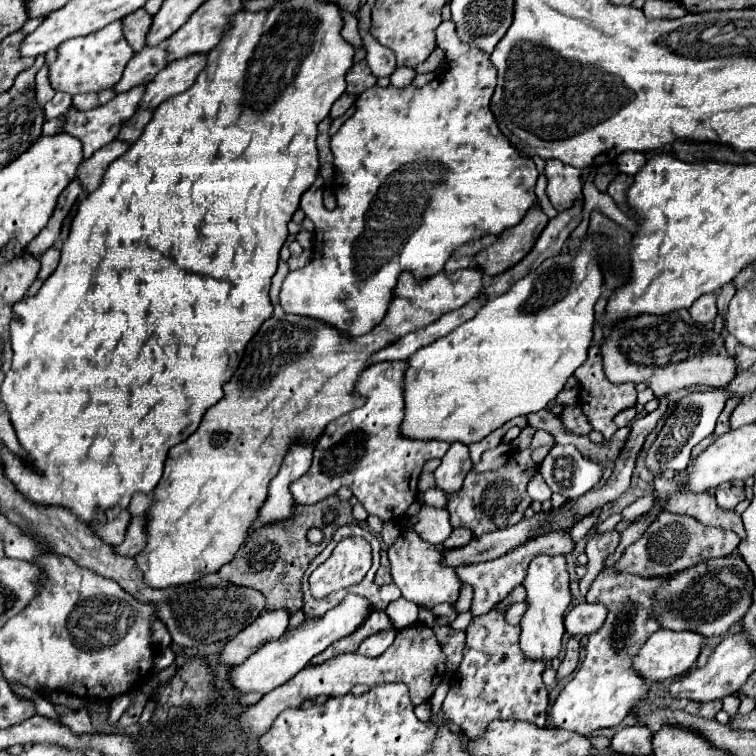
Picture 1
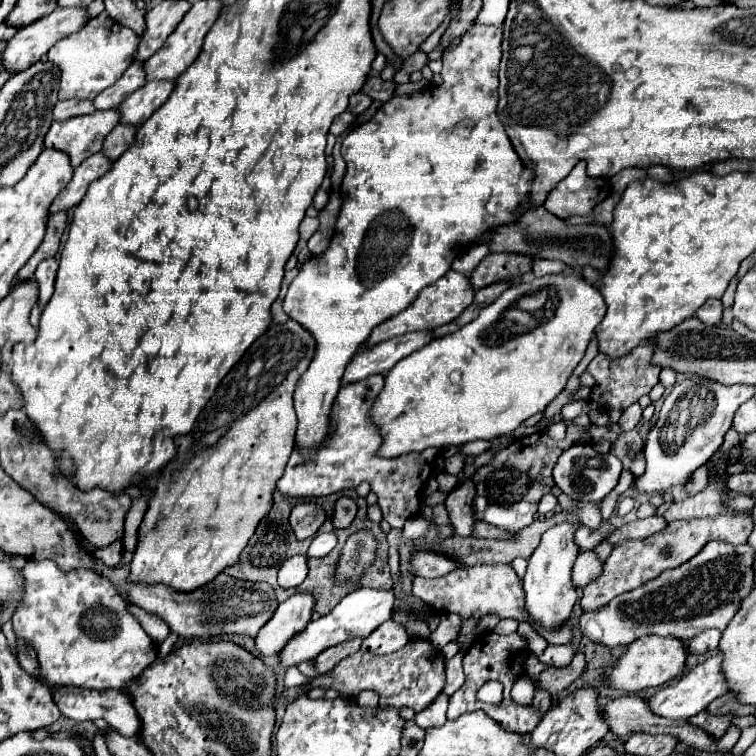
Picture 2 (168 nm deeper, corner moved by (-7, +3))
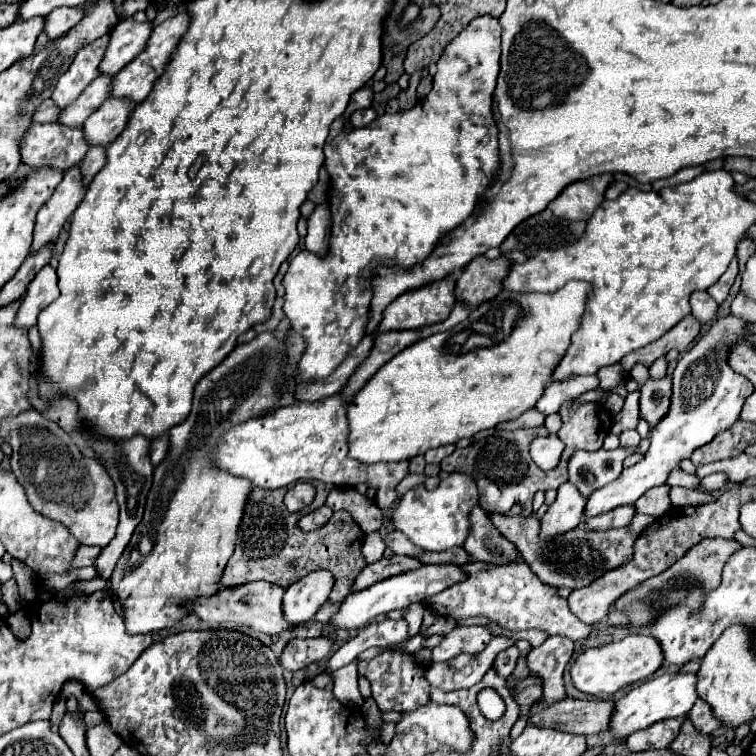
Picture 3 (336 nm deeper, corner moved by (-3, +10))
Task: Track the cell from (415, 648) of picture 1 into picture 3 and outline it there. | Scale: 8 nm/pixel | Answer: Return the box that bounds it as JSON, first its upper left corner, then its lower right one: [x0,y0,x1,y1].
[359,652,429,712]

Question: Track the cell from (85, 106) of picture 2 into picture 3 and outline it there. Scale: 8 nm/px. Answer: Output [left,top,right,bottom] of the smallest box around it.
[33,100,59,124]

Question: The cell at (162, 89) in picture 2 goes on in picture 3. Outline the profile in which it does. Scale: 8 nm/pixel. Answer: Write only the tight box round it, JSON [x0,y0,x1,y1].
[81,98,135,146]

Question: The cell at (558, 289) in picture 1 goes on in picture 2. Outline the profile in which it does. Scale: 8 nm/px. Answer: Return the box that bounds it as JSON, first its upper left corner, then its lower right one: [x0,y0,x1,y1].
[371,271,605,457]

